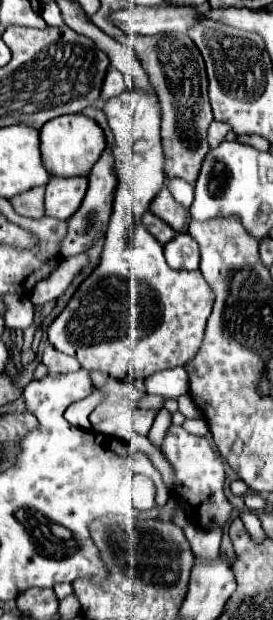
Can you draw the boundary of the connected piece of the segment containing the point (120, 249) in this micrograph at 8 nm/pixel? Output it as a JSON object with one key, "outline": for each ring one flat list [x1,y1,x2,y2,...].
{"outline":[[128,87,122,95,118,97,112,97,108,101,104,101,104,107,102,111,106,113,108,117,108,125,116,137,116,145,114,145,114,157,118,161,118,197,114,199,114,217,110,219,110,225,108,225,108,231,106,231,106,241,104,241,104,247,102,247,102,255,100,255,100,263,96,265,96,269,86,277,86,281,76,289,76,293,72,295,72,299,68,301,68,305,62,309,62,313,50,323,48,327,48,341,62,353,70,355,70,357,76,357,82,365,82,369,98,369,98,371,104,371,116,379,122,379,122,381,128,381,130,383,130,375,132,379,134,377,150,377,162,369,170,369,170,367,178,367,178,365,184,365,186,361,190,361,190,357,194,357,194,353,198,351,198,345,202,343,202,337,204,337,204,329,206,329,206,321,212,313,212,301,214,301,214,295,212,295,212,289,210,285,206,283,206,279,202,277,200,271,174,271,168,267,166,259,164,259,164,249,162,245,146,231,146,227,140,223,142,215,148,211,150,207,150,201,158,195,158,191,164,187,164,173,162,173,162,145,160,145,160,101,146,89,140,89,140,87]]}

